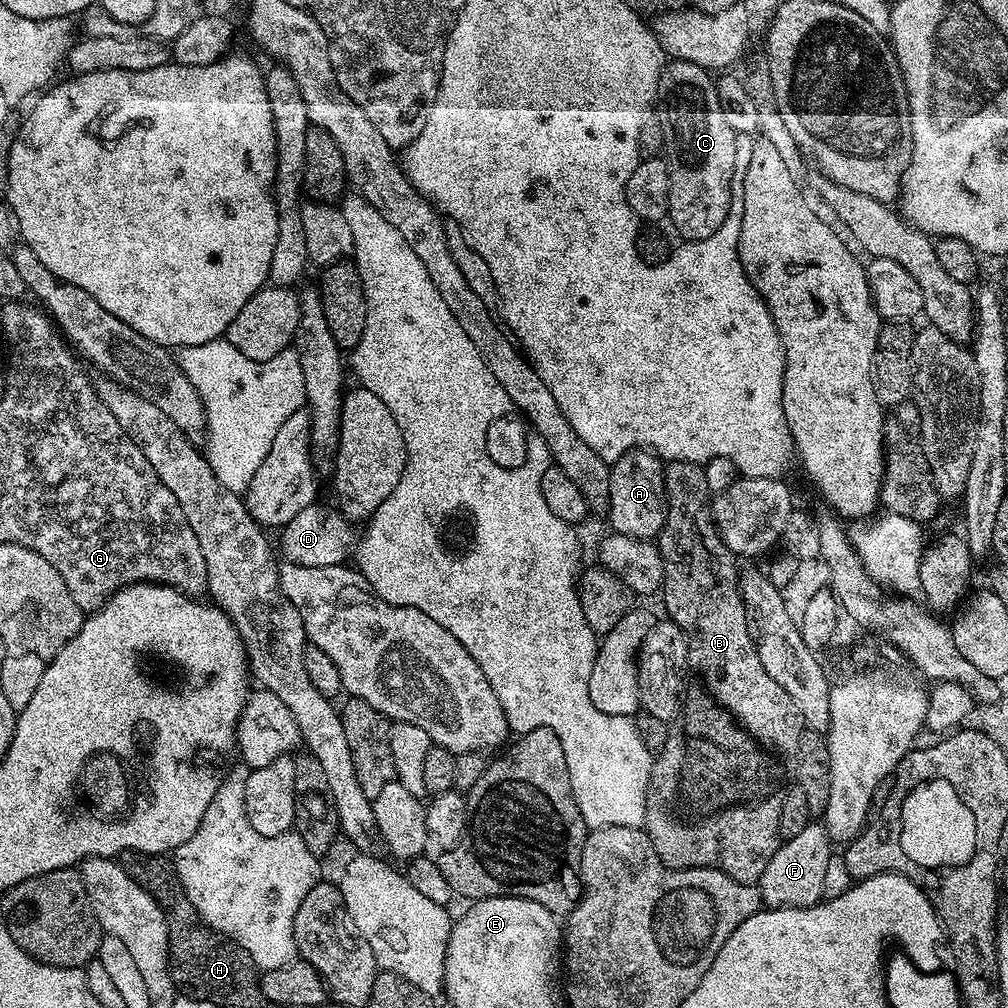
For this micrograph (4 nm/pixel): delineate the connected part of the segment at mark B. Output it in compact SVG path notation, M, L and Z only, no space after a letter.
M709 502L696 504L696 508L680 508L680 504L667 506L664 525L658 537L660 557L664 563L662 597L664 608L668 611L665 613L667 619L674 621L684 632L688 640L691 667L700 671L713 697L704 692L691 691L683 697L680 712L671 721L668 741L652 762L643 827L658 858L662 858L668 868L717 868L729 876L731 872L736 874L736 862L716 862L720 860L716 852L716 826L722 822L718 802L724 798L724 794L714 794L716 780L726 780L726 776L778 775L782 770L781 765L776 764L770 753L763 752L760 744L784 756L791 752L793 755L800 747L802 733L805 731L804 720L790 694L786 694L786 690L782 690L782 686L778 686L778 682L766 674L766 666L762 666L758 658L756 643L752 641L746 610L740 597L741 573L736 572L738 560L722 542L716 524L712 521Z

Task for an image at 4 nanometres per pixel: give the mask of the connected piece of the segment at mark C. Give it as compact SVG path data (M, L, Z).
M672 60L658 77L655 107L664 111L664 143L670 174L667 219L684 242L710 238L726 222L734 178L734 146L738 133L726 122L718 102L716 80L694 62Z

